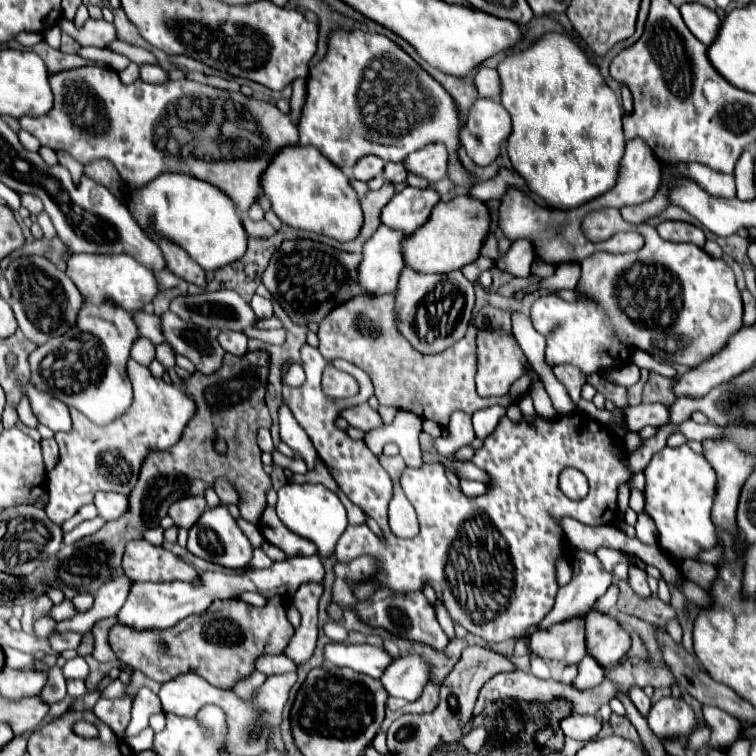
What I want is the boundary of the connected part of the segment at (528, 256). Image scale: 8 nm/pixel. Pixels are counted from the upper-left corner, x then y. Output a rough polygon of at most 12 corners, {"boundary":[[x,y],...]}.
{"boundary":[[514,240],[494,266],[510,276],[530,276],[532,244]]}

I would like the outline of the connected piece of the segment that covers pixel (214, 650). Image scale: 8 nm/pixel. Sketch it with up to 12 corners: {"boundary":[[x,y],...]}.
{"boundary":[[286,596],[214,600],[166,630],[108,641],[150,680],[198,672],[228,690],[282,654]]}

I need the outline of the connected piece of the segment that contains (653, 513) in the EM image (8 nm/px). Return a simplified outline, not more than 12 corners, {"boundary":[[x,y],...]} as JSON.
{"boundary":[[666,446],[644,468],[644,510],[660,548],[696,558],[718,538],[716,474]]}

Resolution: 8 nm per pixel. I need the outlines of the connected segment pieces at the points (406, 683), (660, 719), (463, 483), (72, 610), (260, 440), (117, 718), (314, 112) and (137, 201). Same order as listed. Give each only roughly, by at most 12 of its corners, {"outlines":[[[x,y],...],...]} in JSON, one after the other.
{"outlines":[[[402,656],[380,682],[388,696],[408,702],[422,694],[428,664]],[[662,698],[648,712],[650,730],[684,738],[698,726],[694,710]],[[460,480],[460,490],[466,496],[486,492],[482,482]],[[64,600],[52,608],[52,616],[68,620],[76,616],[72,600]],[[260,428],[257,444],[263,453],[275,449],[269,429]],[[100,698],[94,714],[122,736],[130,722],[130,698]],[[336,28],[308,72],[300,144],[460,158],[460,110],[396,42]],[[164,172],[128,210],[204,270],[246,252],[234,202]]]}

